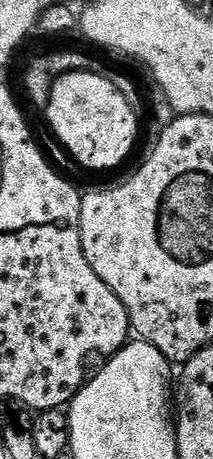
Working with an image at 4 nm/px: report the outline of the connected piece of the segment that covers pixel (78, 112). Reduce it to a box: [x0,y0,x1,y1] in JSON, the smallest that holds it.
[46,70,137,170]

